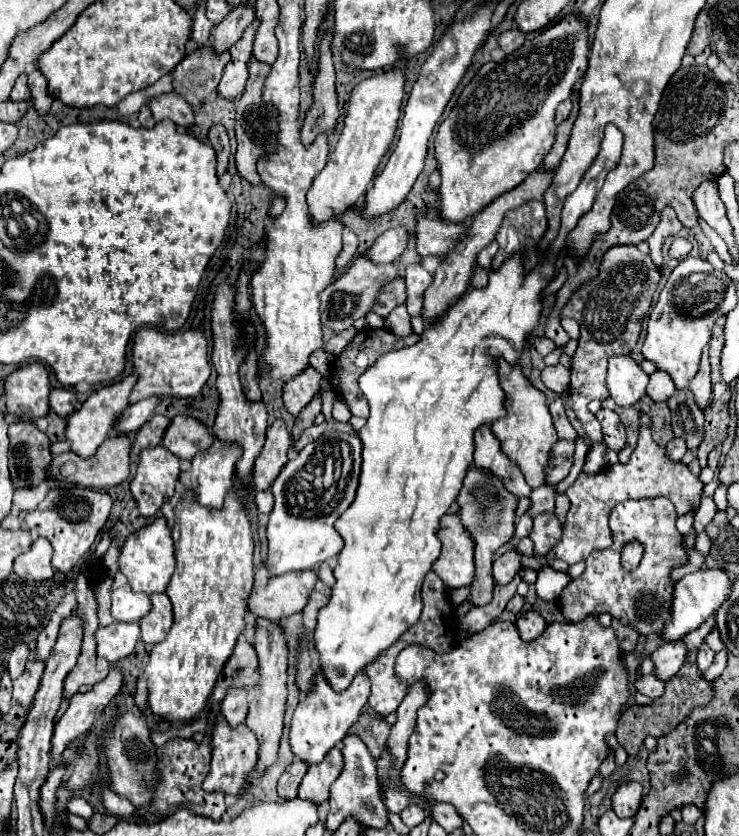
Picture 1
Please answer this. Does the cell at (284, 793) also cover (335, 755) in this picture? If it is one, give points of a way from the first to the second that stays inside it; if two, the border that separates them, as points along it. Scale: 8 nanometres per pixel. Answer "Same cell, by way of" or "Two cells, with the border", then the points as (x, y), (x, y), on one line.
Two cells, with the border (298, 798), (299, 785), (301, 784), (303, 777), (307, 774), (307, 769), (310, 766)

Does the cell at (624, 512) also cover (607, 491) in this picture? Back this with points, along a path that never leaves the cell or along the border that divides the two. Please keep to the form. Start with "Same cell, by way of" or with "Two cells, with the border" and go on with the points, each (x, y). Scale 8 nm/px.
Two cells, with the border (585, 560), (593, 551), (600, 551), (613, 546), (614, 537), (609, 527), (609, 517), (611, 511), (623, 501), (666, 497), (675, 505), (678, 516)

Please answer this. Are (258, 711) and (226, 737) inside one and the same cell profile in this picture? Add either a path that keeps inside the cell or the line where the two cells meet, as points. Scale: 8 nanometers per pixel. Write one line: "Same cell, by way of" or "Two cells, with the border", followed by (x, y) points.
Two cells, with the border (245, 724), (255, 733), (260, 745), (257, 768), (249, 777), (251, 783)

